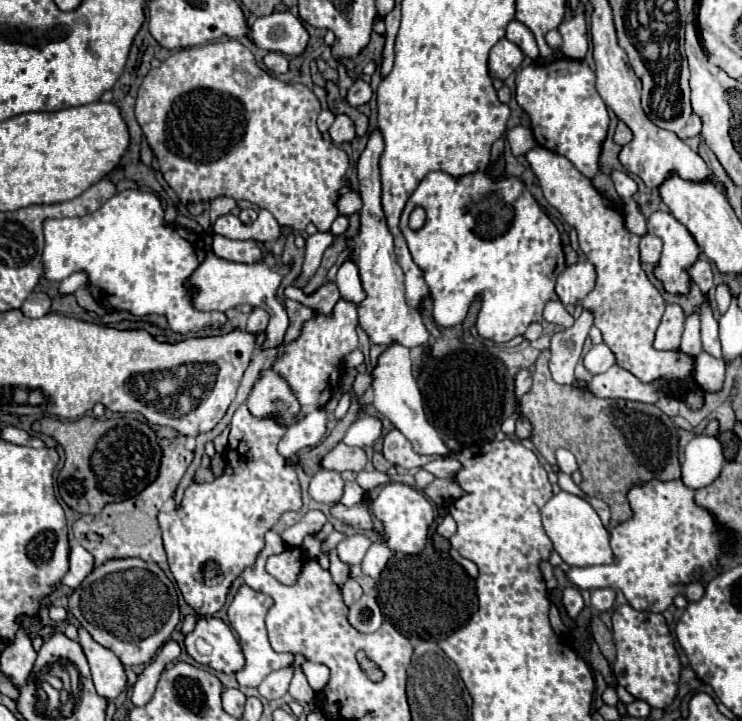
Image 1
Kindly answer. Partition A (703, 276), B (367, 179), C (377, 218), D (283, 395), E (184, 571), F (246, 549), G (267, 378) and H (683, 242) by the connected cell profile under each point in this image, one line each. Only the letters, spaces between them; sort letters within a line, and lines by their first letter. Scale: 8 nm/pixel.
A
B C
D G
E F
H

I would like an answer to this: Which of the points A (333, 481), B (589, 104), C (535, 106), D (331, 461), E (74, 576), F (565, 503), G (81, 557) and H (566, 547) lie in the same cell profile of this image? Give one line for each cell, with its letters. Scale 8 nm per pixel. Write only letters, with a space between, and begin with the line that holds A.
A
B C
D
E G
F H

